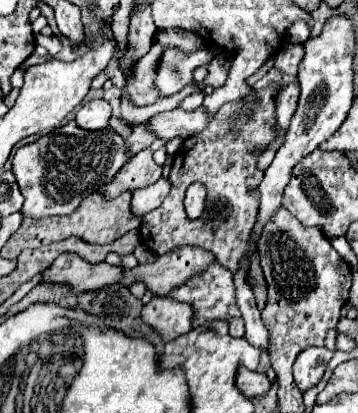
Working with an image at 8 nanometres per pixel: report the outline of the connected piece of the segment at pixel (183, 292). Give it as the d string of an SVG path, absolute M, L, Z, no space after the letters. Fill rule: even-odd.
M218 262L212 264L202 276L194 276L184 286L172 290L168 296L172 296L174 300L180 300L180 302L190 302L194 306L194 326L202 326L202 324L210 322L210 320L216 320L216 318L224 318L224 320L230 322L230 334L232 336L242 336L244 334L244 324L242 324L240 310L238 310L236 298L234 298L232 272L224 266L220 266Z

